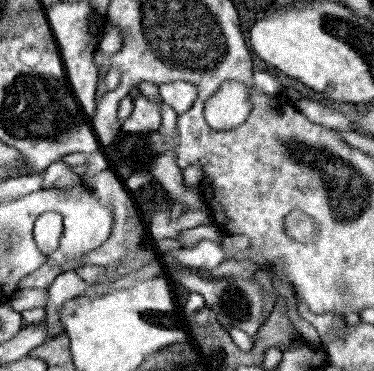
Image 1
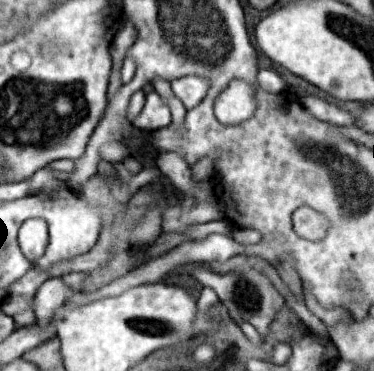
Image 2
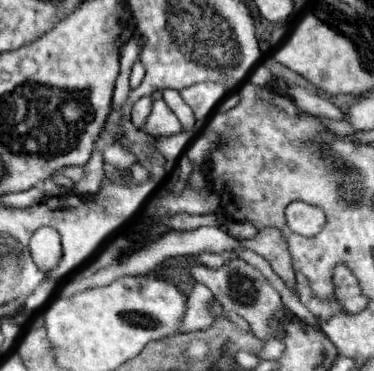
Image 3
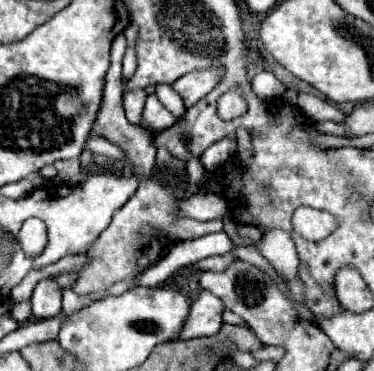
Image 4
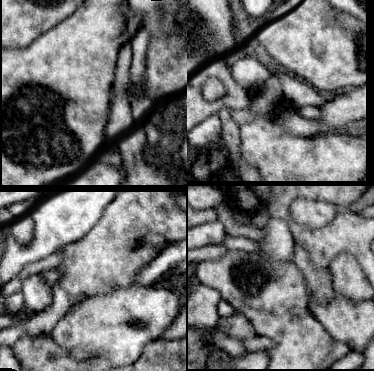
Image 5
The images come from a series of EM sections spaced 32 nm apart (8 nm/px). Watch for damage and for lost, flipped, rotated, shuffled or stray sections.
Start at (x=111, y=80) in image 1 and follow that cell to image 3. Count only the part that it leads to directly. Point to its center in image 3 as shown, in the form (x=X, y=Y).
(x=138, y=73)

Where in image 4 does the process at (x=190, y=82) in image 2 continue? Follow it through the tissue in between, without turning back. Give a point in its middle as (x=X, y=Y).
(x=192, y=87)

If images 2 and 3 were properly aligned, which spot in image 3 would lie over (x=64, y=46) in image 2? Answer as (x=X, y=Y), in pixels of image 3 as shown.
(x=73, y=53)

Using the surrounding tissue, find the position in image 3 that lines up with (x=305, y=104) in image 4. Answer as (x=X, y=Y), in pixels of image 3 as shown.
(x=295, y=96)

